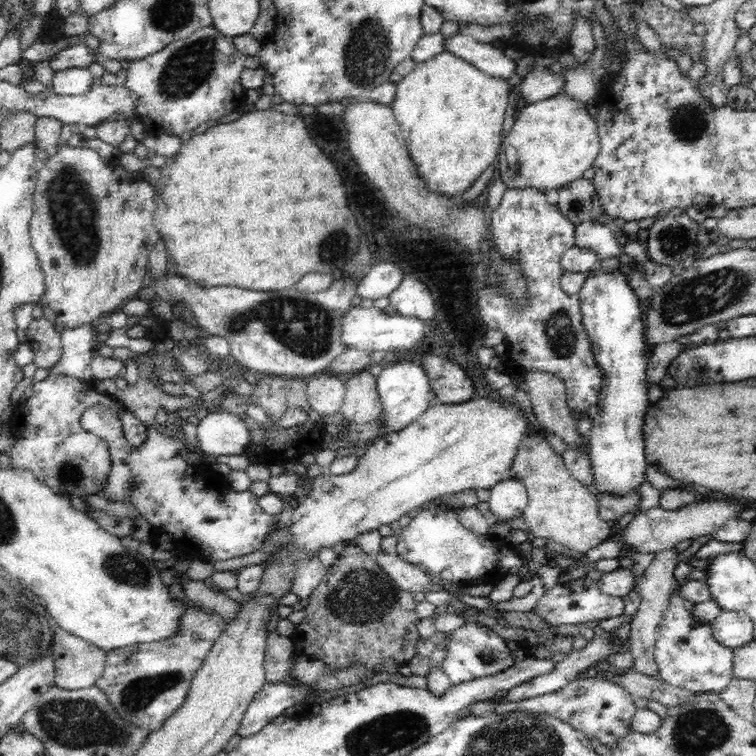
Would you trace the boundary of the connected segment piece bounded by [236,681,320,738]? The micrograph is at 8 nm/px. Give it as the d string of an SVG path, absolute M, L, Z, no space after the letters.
M280 681L268 683L254 695L252 702L248 704L246 712L240 722L236 734L242 737L249 737L261 731L271 720L283 714L283 712L308 698L312 692L320 690L312 689L308 685L290 685Z

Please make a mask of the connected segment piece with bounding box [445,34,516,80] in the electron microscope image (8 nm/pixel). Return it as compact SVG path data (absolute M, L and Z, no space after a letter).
M462 34L445 38L445 48L447 52L467 61L488 76L507 80L516 70L516 62L510 60L502 48L476 42Z

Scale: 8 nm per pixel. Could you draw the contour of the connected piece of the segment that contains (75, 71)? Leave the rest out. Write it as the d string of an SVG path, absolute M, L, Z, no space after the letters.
M70 68L56 71L52 79L52 93L60 96L80 96L94 86L89 68Z

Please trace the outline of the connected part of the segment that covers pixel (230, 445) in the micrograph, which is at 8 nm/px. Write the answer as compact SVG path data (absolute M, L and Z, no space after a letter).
M213 409L199 415L199 448L216 456L245 454L250 448L250 430L242 417Z

